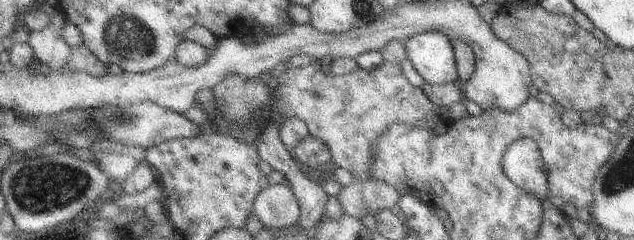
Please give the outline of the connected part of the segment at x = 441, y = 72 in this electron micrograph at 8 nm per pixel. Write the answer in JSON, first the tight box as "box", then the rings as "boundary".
{"box":[404,31,459,84],"boundary":[[[426,31],[404,41],[407,58],[430,84],[459,83],[453,40],[441,32]]]}

